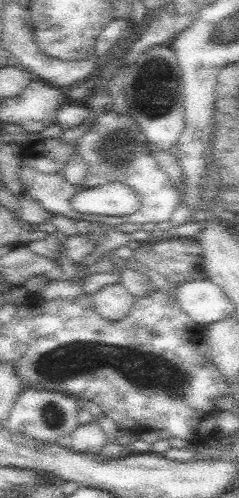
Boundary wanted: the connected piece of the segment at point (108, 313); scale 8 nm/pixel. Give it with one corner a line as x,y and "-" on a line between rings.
122,282
108,284
93,295
95,310
107,320
124,319
132,309
136,298
130,295

